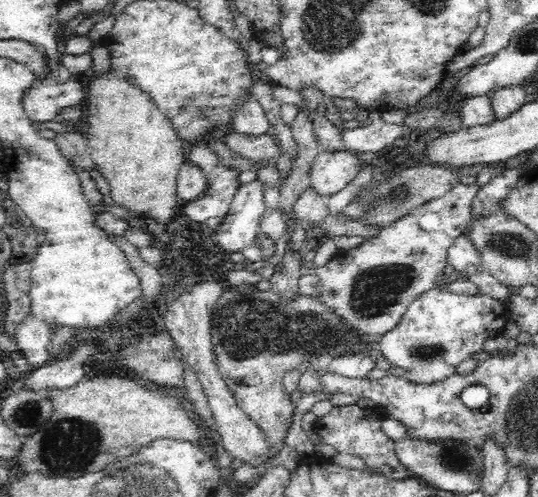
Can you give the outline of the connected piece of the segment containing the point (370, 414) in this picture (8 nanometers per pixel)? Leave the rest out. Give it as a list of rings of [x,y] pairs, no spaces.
[[[356,403],[333,407],[328,414],[317,420],[317,433],[324,444],[330,444],[340,454],[359,456],[365,466],[378,469],[384,476],[406,479],[408,468],[396,456],[395,442],[382,432],[382,414],[375,407],[360,408]]]

